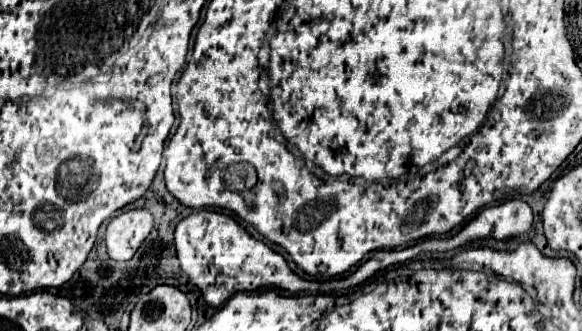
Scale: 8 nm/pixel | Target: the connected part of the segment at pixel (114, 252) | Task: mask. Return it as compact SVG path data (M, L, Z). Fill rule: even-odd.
M134 208L112 218L106 230L108 254L116 262L130 260L154 228L154 216L146 208Z

